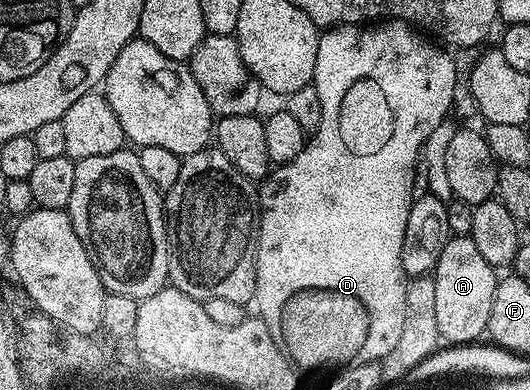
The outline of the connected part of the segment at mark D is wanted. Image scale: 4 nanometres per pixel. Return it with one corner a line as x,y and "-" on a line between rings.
386,19
381,23
336,25
327,28
318,38
316,71
312,84
316,87
316,95
320,95
324,119
320,119
320,127
307,140
300,155
296,155
296,159
292,159
287,165
277,166
260,185
258,258
254,292
254,301
256,306
258,305
256,313
268,327
272,339
299,370
330,369
333,365
349,366
361,353
371,353
374,358
386,359
394,352
396,343
400,340
404,328
404,299
408,284
402,272
402,248
404,227
408,227
408,211
416,196
414,168
419,168
422,147
428,135
432,135
432,131
436,131
436,127
440,127
440,123
447,120
448,114
453,110
455,96
460,89
458,69
454,66
453,59
445,52
449,53
433,40
423,36
414,26
393,19

